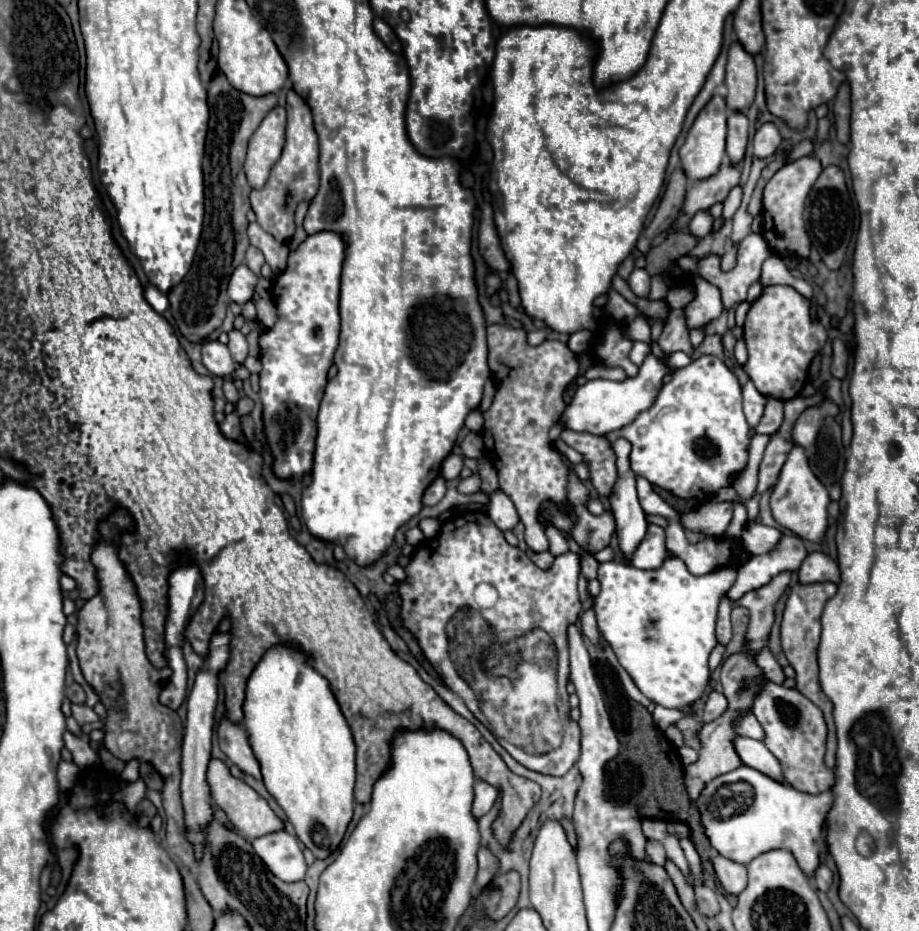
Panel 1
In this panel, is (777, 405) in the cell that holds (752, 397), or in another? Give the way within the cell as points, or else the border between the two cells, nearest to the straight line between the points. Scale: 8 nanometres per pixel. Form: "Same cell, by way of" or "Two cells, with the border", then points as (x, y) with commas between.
Two cells, with the border (754, 429), (762, 419), (767, 397)

